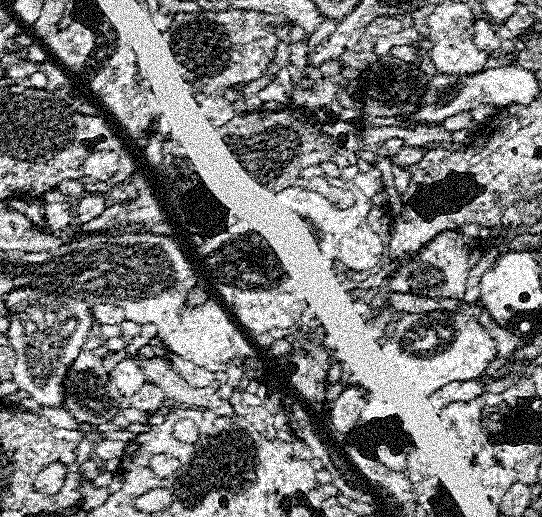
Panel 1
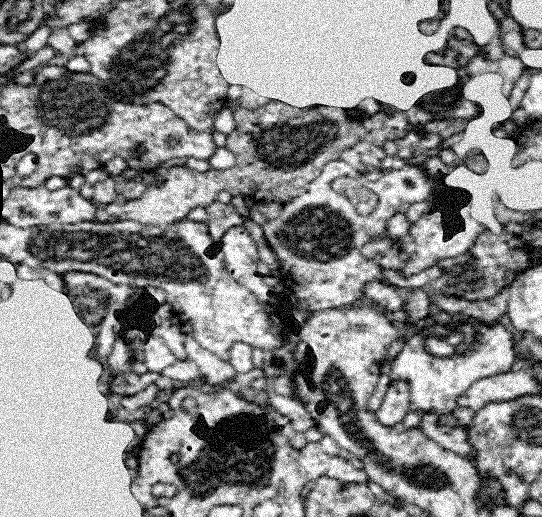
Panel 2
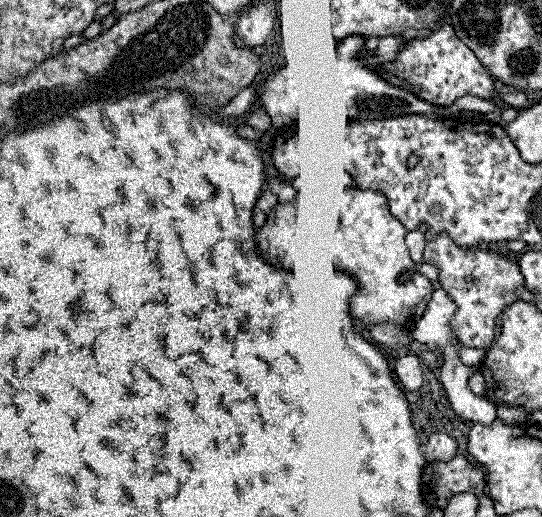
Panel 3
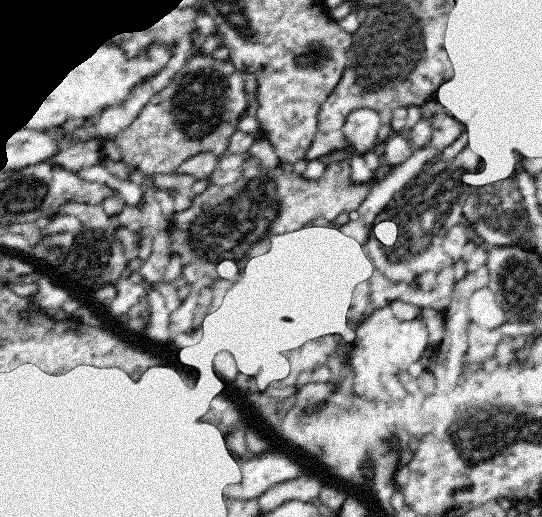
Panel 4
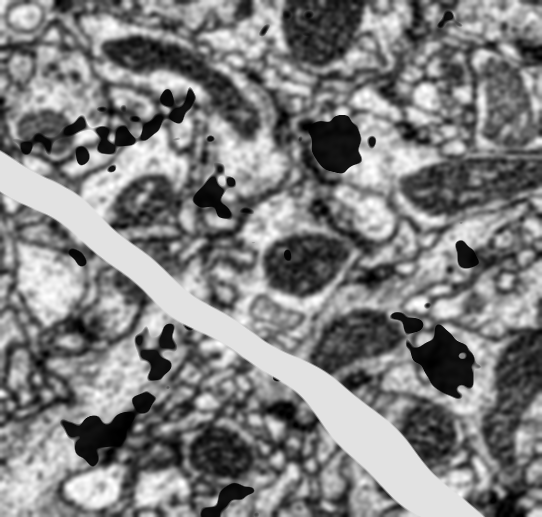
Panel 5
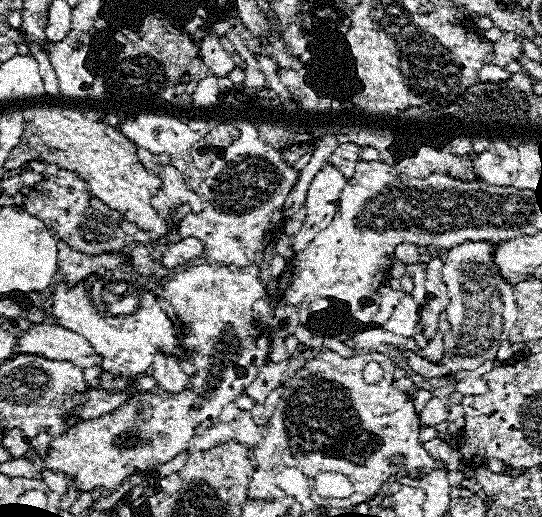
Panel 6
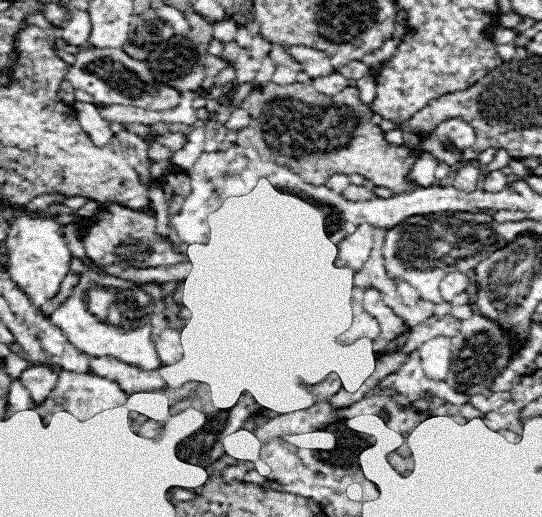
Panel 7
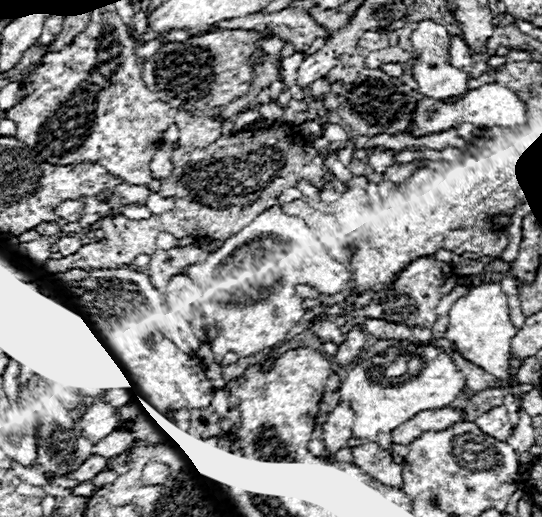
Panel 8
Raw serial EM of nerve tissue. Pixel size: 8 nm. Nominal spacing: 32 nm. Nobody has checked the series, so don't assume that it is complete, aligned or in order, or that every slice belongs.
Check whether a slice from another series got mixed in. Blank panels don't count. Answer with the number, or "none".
3

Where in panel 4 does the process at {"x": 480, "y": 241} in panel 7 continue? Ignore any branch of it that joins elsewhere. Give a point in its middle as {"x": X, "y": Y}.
{"x": 406, "y": 239}

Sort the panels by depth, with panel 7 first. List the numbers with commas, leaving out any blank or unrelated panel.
7, 4, 1, 8, 5, 2, 6

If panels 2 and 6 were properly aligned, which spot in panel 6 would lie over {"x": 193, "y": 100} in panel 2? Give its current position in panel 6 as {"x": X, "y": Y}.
{"x": 374, "y": 102}

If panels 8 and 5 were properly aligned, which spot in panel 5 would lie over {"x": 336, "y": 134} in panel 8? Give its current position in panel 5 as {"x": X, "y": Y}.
{"x": 253, "y": 417}

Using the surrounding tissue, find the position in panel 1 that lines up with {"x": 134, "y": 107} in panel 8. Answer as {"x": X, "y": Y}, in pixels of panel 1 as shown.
{"x": 129, "y": 94}

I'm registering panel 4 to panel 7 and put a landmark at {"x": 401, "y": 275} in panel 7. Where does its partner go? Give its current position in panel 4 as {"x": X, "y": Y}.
{"x": 407, "y": 269}

